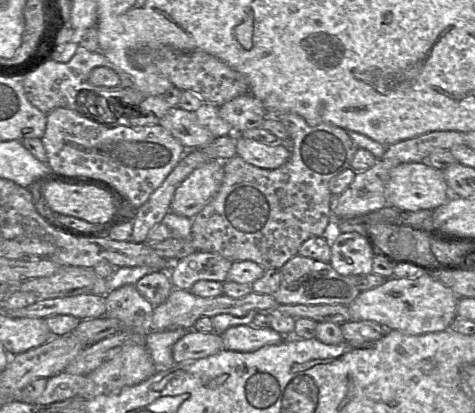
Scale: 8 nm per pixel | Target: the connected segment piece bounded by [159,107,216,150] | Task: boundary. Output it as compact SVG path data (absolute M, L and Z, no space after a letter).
M171 107L160 119L159 125L177 139L186 150L196 150L209 145L216 138L198 123L195 112Z

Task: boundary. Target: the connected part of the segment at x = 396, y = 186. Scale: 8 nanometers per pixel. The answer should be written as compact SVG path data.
M424 162L398 165L385 187L387 205L402 211L434 210L451 196L443 171Z

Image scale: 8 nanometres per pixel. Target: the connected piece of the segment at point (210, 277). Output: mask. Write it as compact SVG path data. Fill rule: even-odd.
M195 251L175 261L169 271L174 288L190 290L199 280L224 283L232 262L218 253Z

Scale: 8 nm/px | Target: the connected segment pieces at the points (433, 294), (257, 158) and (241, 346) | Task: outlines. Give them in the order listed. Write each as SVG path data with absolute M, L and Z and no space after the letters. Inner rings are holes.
M430 273L415 278L388 278L382 285L360 292L347 307L353 320L369 320L388 330L407 335L423 335L446 330L456 318L459 297L448 287L434 279Z
M238 134L236 155L256 167L276 169L287 162L291 152L284 145L270 146Z
M252 325L230 327L221 334L224 350L253 352L266 345L278 344L284 336L269 328L255 328Z

